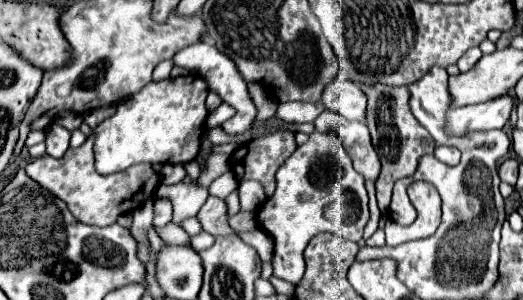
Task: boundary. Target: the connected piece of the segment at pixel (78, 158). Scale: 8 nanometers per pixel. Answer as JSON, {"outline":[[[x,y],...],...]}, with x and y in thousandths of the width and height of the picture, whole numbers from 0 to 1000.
{"outline":[[[172,453],[153,493],[130,493],[119,527],[99,527],[88,513],[54,540],[46,567],[80,627],[96,633],[103,653],[122,667],[145,733],[176,753],[207,753],[218,747],[229,713],[252,707],[279,660],[287,660],[306,613],[306,587],[291,567],[287,547],[260,547],[237,573],[195,587],[180,567],[176,480],[180,460]]]}

